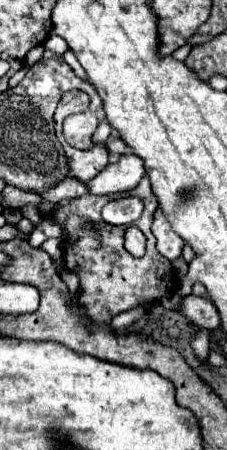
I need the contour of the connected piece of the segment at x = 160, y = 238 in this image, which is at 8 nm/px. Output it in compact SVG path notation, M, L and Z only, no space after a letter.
M161 208L155 212L155 222L151 226L155 238L157 238L157 250L161 256L165 256L167 260L177 260L181 256L181 248L183 248L183 240L181 236L177 236L169 224L169 220L165 218L165 214L161 212Z

